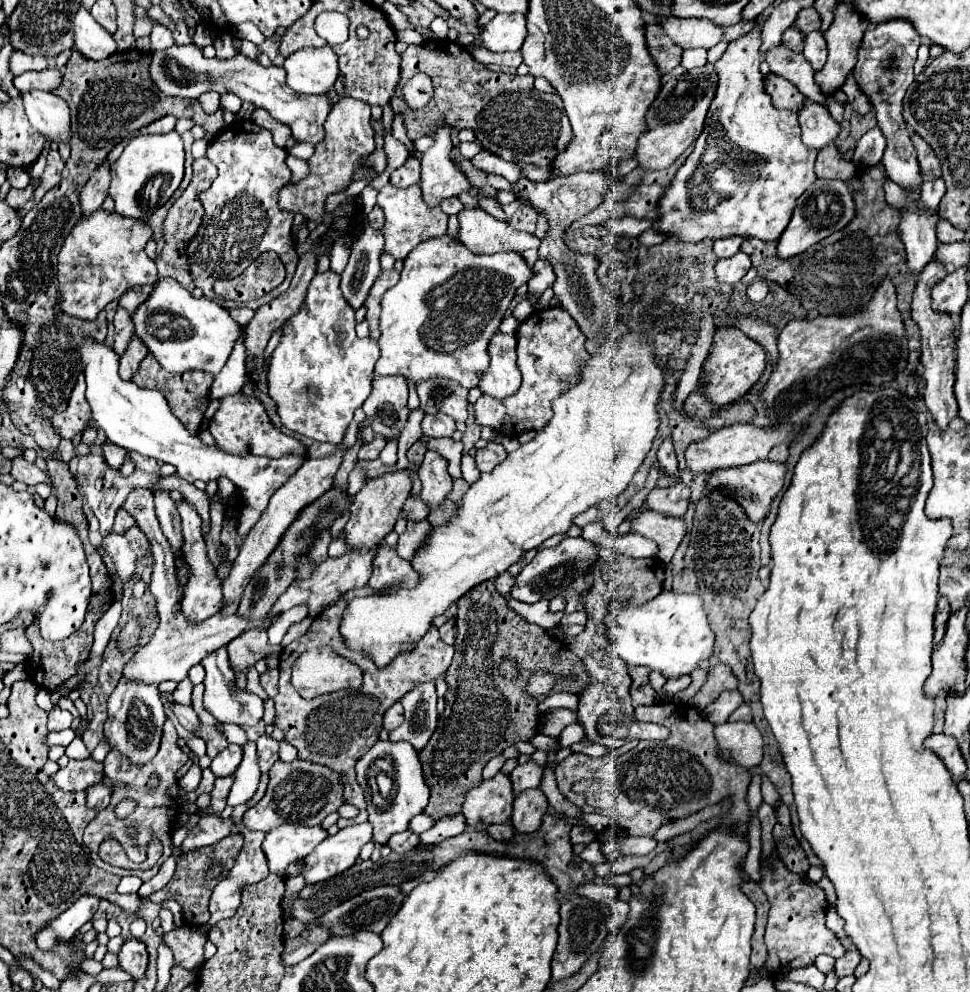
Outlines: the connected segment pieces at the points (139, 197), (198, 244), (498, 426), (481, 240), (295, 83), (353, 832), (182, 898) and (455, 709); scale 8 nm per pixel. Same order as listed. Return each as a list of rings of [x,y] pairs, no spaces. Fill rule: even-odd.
[[[169,131],[163,135],[137,135],[133,137],[121,157],[111,165],[111,189],[109,195],[115,199],[115,211],[123,213],[125,217],[135,219],[147,219],[153,211],[157,211],[161,205],[169,201],[173,191],[183,181],[183,141],[177,131]],[[157,177],[163,177],[163,183],[159,185]]]
[[[237,119],[217,133],[207,149],[207,157],[217,165],[219,175],[211,189],[203,193],[203,225],[193,237],[191,247],[187,247],[191,277],[195,279],[195,285],[203,289],[207,299],[217,301],[217,295],[213,293],[213,281],[217,277],[237,277],[263,251],[275,251],[287,269],[285,281],[267,293],[267,297],[275,299],[291,283],[297,261],[295,243],[291,239],[293,213],[277,211],[277,191],[291,181],[291,171],[285,163],[287,149],[277,147],[271,131],[259,127],[255,121]]]
[[[561,307],[535,311],[517,329],[517,361],[523,375],[523,385],[515,397],[493,399],[481,395],[475,401],[475,419],[479,425],[489,425],[505,435],[519,435],[529,429],[543,429],[551,419],[551,401],[575,383],[577,361],[589,357],[585,349],[585,335],[575,325],[575,319]]]
[[[481,205],[463,207],[459,211],[459,239],[475,253],[497,253],[517,249],[520,253],[538,248],[541,239],[517,231],[509,221],[499,221],[489,215]]]
[[[331,45],[299,49],[285,59],[287,87],[295,93],[327,93],[337,77],[337,55]]]
[[[361,823],[339,829],[335,835],[323,839],[315,851],[303,859],[301,875],[307,885],[331,879],[349,869],[357,861],[361,847],[371,841],[371,837],[371,825]]]
[[[231,833],[227,839],[215,843],[215,845],[209,845],[209,847],[201,847],[201,849],[193,849],[193,851],[187,851],[179,857],[177,861],[177,871],[175,871],[175,877],[163,887],[159,889],[157,893],[153,893],[149,899],[153,903],[163,903],[165,899],[173,899],[181,905],[183,909],[183,915],[185,915],[185,923],[187,925],[205,925],[207,919],[209,919],[209,897],[211,897],[211,891],[213,891],[213,881],[205,879],[203,873],[205,869],[209,867],[211,861],[219,859],[223,861],[223,865],[229,867],[229,861],[233,863],[235,857],[239,855],[239,849],[243,847],[243,835],[239,833]]]
[[[483,581],[481,585],[473,587],[469,593],[457,599],[457,641],[455,641],[455,657],[451,667],[445,673],[445,681],[449,685],[449,691],[445,695],[445,711],[439,717],[439,725],[435,733],[431,735],[431,741],[419,751],[419,761],[423,765],[425,781],[431,787],[431,799],[425,807],[425,815],[431,819],[443,817],[443,815],[455,815],[461,811],[465,795],[469,789],[479,785],[483,779],[483,767],[487,761],[495,755],[499,755],[505,747],[513,745],[515,741],[529,741],[537,733],[537,703],[541,697],[531,697],[527,693],[527,679],[531,679],[539,669],[545,669],[547,673],[557,675],[559,681],[551,690],[570,692],[569,688],[575,688],[577,677],[583,673],[583,663],[575,653],[571,653],[559,639],[553,639],[545,633],[545,629],[525,621],[517,611],[513,611],[505,597],[497,591],[493,581]],[[503,655],[513,657],[519,663],[519,679],[507,681],[497,675],[497,659]]]

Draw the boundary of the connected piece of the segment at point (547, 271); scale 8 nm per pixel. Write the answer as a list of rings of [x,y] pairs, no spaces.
[[[537,259],[537,263],[533,265],[533,269],[535,269],[535,275],[533,275],[533,279],[527,283],[529,293],[533,293],[533,295],[543,295],[543,291],[549,289],[549,287],[553,285],[553,281],[555,281],[553,265],[551,265],[547,259],[543,259],[543,261]]]

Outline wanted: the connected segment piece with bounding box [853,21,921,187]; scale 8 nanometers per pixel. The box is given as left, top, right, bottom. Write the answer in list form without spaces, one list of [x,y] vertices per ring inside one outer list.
[[[887,21],[883,25],[871,27],[863,35],[857,65],[853,69],[853,77],[861,91],[869,95],[877,113],[877,125],[883,129],[887,137],[887,151],[883,155],[887,177],[903,187],[915,187],[921,183],[917,153],[911,145],[909,127],[903,121],[902,115],[903,97],[913,81],[913,65],[917,59],[919,43],[921,43],[919,33],[915,33],[915,27],[907,21]]]

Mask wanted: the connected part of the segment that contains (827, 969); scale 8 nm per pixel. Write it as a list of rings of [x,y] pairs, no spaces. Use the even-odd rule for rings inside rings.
[[[819,955],[819,957],[815,959],[815,967],[817,967],[819,971],[823,971],[823,973],[833,973],[833,971],[835,971],[835,959],[829,957],[829,955]]]

